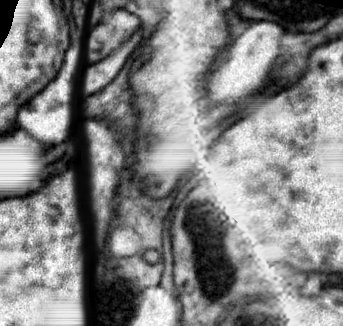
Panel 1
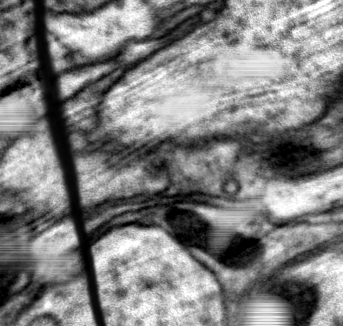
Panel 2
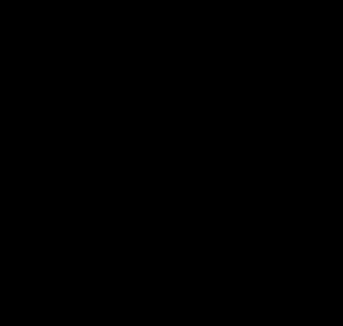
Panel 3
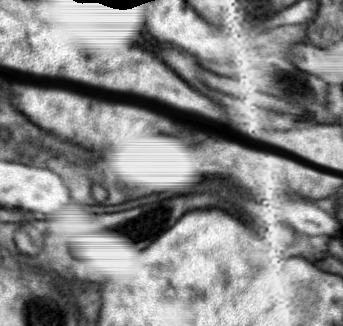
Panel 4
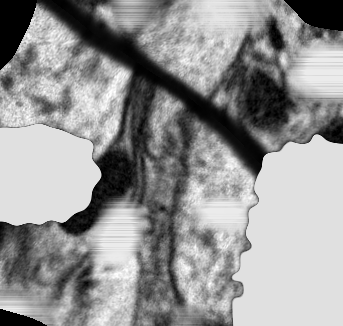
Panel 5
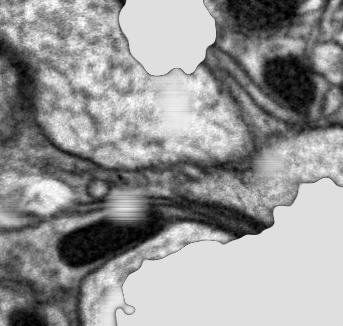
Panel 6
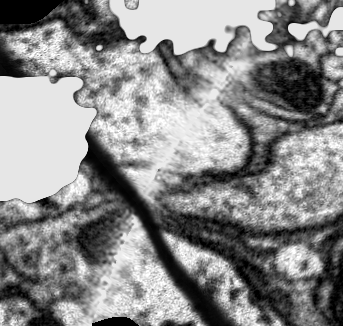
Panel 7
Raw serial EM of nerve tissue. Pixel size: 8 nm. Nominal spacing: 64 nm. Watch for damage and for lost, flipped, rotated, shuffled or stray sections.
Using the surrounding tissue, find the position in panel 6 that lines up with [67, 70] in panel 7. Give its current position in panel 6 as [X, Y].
[109, 38]

